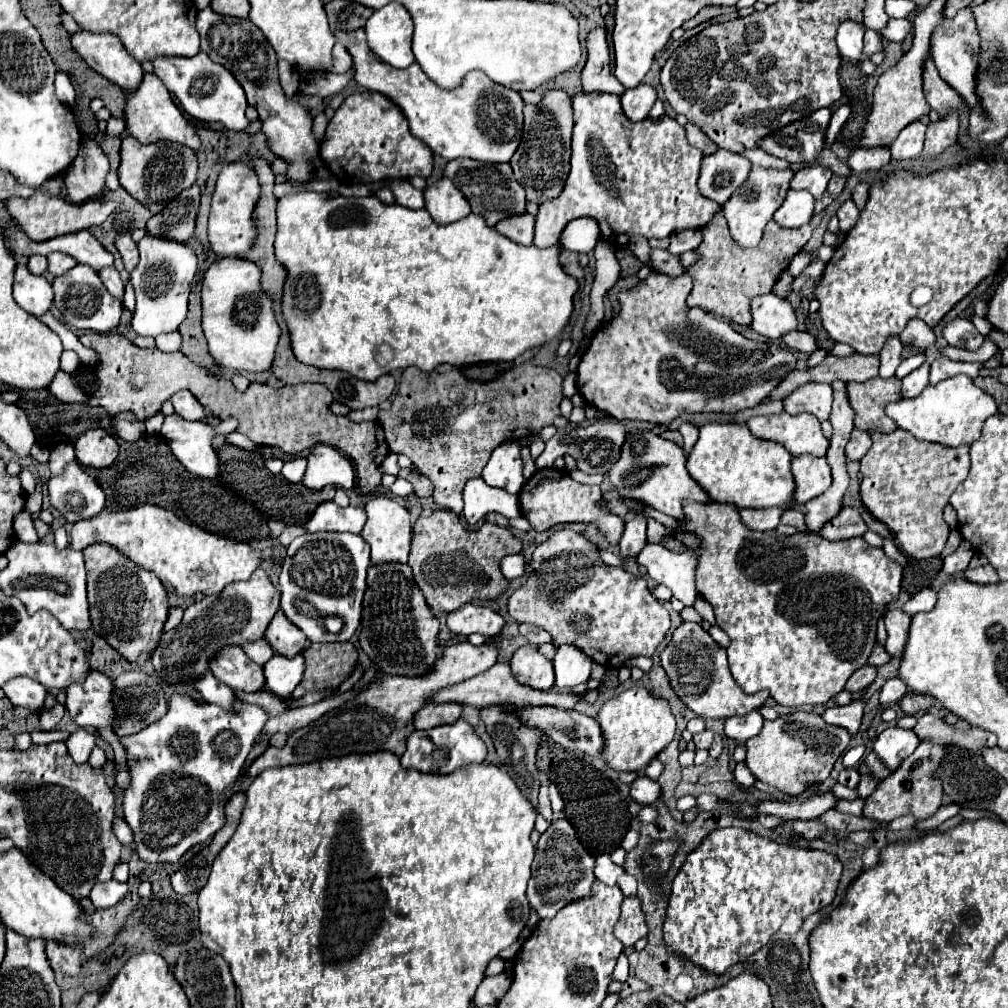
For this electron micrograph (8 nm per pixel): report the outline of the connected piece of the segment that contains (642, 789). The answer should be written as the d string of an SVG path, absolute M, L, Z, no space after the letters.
M639 776L631 784L631 798L639 804L655 804L659 800L661 786L657 780L651 780L647 776Z

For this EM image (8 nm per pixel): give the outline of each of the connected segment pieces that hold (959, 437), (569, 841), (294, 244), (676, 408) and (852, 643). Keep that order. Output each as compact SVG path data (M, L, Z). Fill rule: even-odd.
M955 376L935 386L927 386L917 398L887 404L885 414L895 420L897 428L909 432L917 440L961 446L961 442L971 444L975 442L975 438L979 438L983 422L989 416L997 414L997 404L989 394L985 394L973 384L973 378Z
M565 818L555 820L539 840L539 848L533 862L533 876L527 888L529 906L541 918L553 918L563 906L567 906L567 902L583 898L591 892L591 882L595 880L593 866L595 866L595 856L581 846L573 826Z
M299 190L287 194L277 202L277 236L275 236L275 258L287 270L287 278L283 284L283 300L281 310L283 318L289 326L289 342L295 358L303 364L343 370L359 380L377 380L383 374L389 374L397 368L417 366L423 372L431 372L435 366L449 362L452 366L470 366L475 362L511 362L517 356L525 354L531 348L545 344L549 338L555 338L565 326L573 312L573 294L577 292L577 280L565 274L559 266L559 246L537 248L521 246L513 240L501 236L495 228L487 226L483 218L469 214L463 220L453 224L435 224L425 208L411 210L401 204L383 204L375 196L365 198L331 198L313 190Z
M651 272L633 288L621 290L619 314L603 324L577 368L579 392L587 404L609 412L617 420L645 420L653 424L671 424L685 412L725 412L753 408L769 396L771 390L797 366L795 356L775 342L753 342L733 330L729 322L705 312L703 308L687 306L687 296L693 288L689 274L671 278Z
M685 500L683 502L683 520L677 520L679 530L695 534L701 542L695 550L691 550L693 554L697 554L697 570L695 570L695 586L699 596L703 596L715 610L715 618L717 618L717 626L721 630L725 630L725 634L731 638L731 644L727 648L729 654L729 666L731 666L731 674L737 680L737 684L747 692L759 692L759 690L769 690L771 698L781 704L781 706L803 706L803 704L825 704L829 702L837 692L841 692L847 684L847 680L851 678L851 674L855 670L859 670L859 666L867 664L867 658L875 646L875 632L877 632L877 620L879 616L885 612L885 606L889 602L893 602L901 590L901 566L887 558L883 548L875 548L869 546L863 538L849 538L849 540L835 540L829 542L825 538L821 538L815 532L795 532L793 536L783 536L777 534L775 530L767 530L767 532L755 532L749 530L739 516L739 508L731 506L731 504L719 504L719 502L691 502Z

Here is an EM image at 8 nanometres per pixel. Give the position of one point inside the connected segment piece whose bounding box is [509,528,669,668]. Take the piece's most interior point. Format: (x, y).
(609, 613)

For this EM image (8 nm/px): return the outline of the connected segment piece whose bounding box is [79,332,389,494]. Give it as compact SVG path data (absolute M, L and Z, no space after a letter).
M87 332L79 340L93 348L99 356L95 368L91 368L93 380L85 386L87 404L105 408L111 416L119 412L133 412L137 420L147 420L161 410L161 404L169 400L181 388L187 388L195 398L209 408L219 420L237 418L239 432L251 438L259 446L277 446L289 456L301 456L317 444L327 444L347 454L357 468L357 483L363 494L373 493L384 475L380 469L383 458L389 452L385 444L383 428L377 422L355 424L345 416L335 416L329 410L333 400L331 392L323 384L295 384L283 388L271 388L267 384L253 382L247 392L237 392L227 380L207 374L201 366L195 366L187 356L175 352L167 354L159 348L139 348L119 332Z

